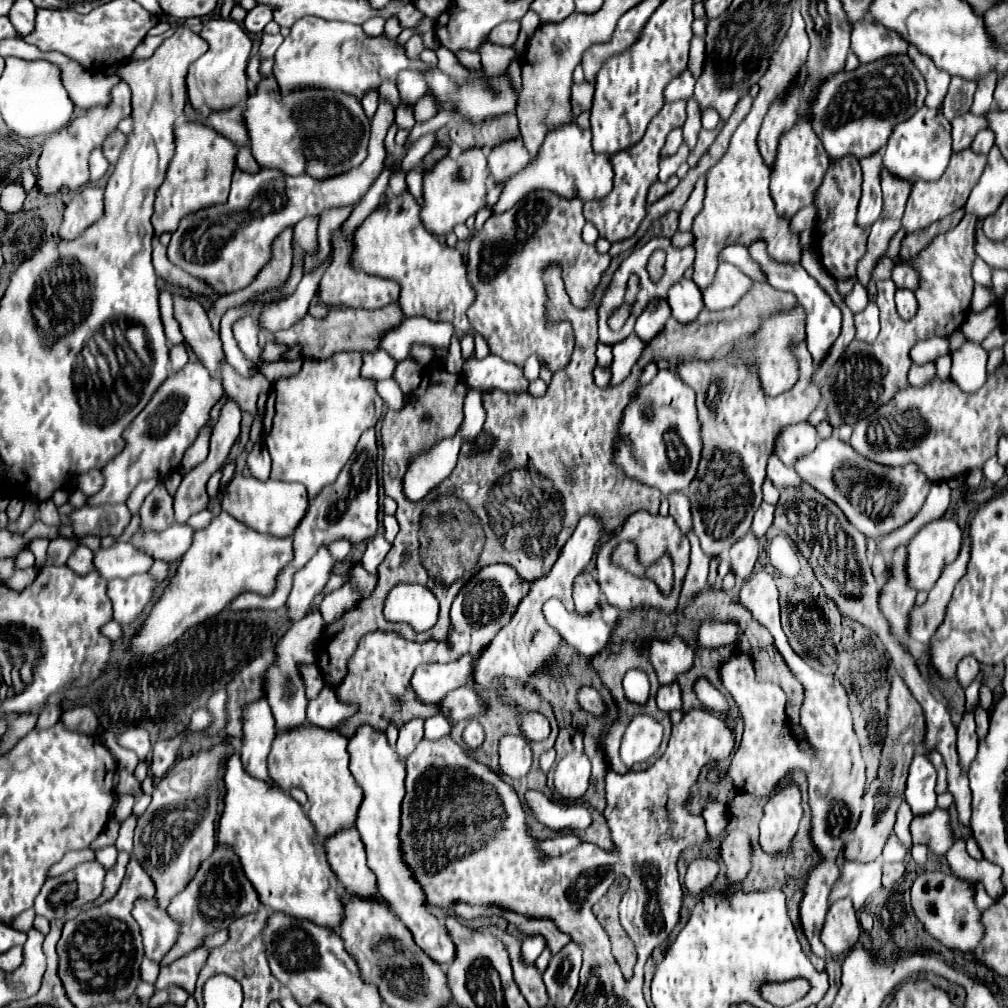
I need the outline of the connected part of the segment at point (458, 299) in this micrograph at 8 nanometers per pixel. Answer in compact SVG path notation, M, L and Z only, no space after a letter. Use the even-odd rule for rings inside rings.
M408 189L400 195L386 195L384 203L380 207L376 207L354 233L352 267L356 267L356 271L364 271L368 275L378 275L378 277L396 281L400 285L400 309L404 311L404 315L408 315L408 317L424 315L432 321L450 321L456 327L456 331L466 333L466 331L470 331L466 309L474 303L474 289L472 289L470 281L466 279L466 263L456 249L442 245L436 239L436 235L432 235L430 231L426 231L422 227L418 213L420 213L420 207Z

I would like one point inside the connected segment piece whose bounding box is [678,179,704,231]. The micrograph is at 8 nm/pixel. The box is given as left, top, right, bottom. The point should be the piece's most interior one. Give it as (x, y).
(694, 204)

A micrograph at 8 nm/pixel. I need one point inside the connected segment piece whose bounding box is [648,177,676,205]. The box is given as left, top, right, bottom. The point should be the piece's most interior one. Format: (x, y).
(659, 189)

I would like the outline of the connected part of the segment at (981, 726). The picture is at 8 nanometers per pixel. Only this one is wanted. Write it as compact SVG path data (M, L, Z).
M978 707L978 711L976 711L976 733L978 733L978 739L984 739L984 735L988 733L988 725L990 725L988 711Z

